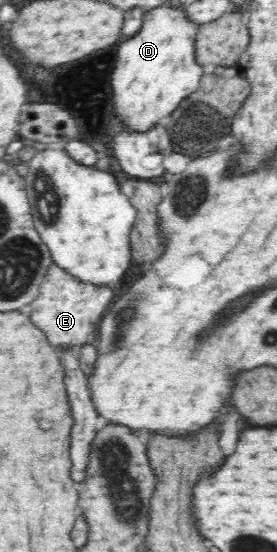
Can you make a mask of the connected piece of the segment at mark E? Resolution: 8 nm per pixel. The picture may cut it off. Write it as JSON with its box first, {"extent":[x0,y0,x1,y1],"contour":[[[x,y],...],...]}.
{"extent":[30,264,113,349],"contour":[[[51,264],[39,285],[39,295],[31,303],[30,319],[47,336],[47,339],[59,349],[59,344],[71,344],[77,349],[81,344],[95,341],[91,333],[97,334],[99,319],[106,311],[107,303],[113,297],[109,285],[96,285],[95,282],[83,282],[57,264]]]}

